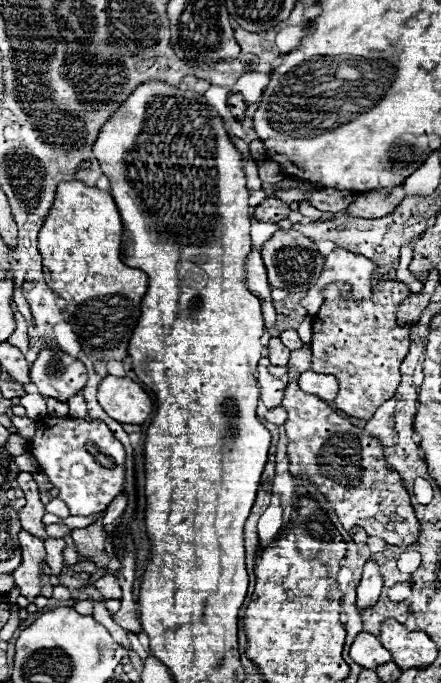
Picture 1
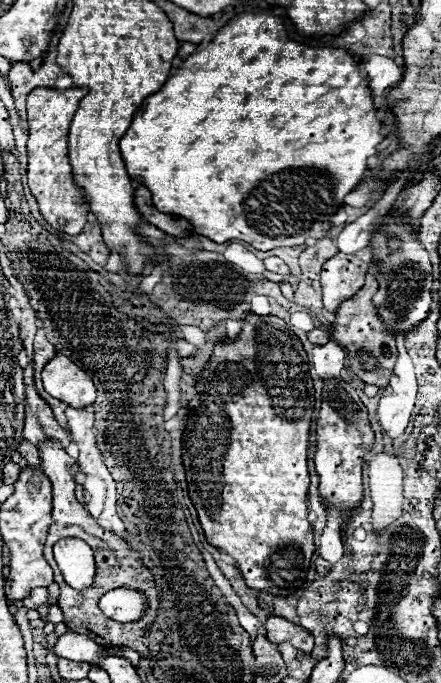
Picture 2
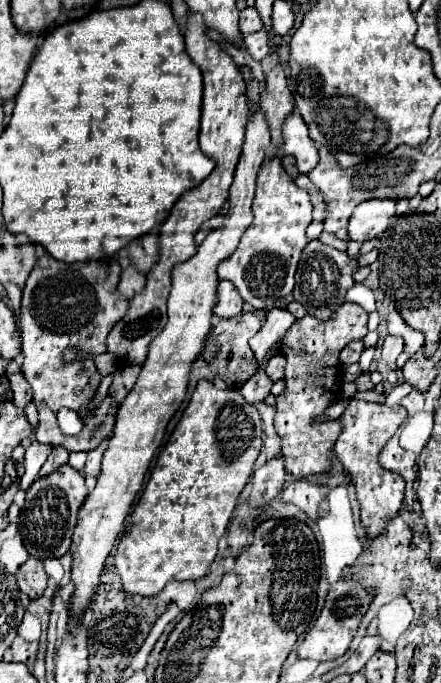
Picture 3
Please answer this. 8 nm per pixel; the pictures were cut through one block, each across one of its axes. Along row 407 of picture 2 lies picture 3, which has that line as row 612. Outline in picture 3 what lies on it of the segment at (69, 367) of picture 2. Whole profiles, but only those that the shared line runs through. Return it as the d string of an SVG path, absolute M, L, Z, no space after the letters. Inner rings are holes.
M248 104L248 118L246 118L246 136L242 144L242 154L236 166L234 182L230 188L230 210L226 214L226 222L212 230L206 240L198 246L198 252L172 268L172 290L168 298L168 324L164 330L152 340L148 358L142 366L136 386L128 392L124 402L118 408L116 424L112 436L108 440L108 448L102 456L102 470L98 476L96 488L86 496L84 506L78 512L78 522L74 528L72 544L72 582L74 594L70 596L68 606L72 614L78 618L82 616L96 600L100 588L100 576L104 570L104 562L118 538L124 530L124 520L130 512L132 500L136 498L138 490L142 488L144 474L164 438L166 424L172 414L180 408L182 400L186 398L188 374L190 364L200 356L204 348L204 340L210 334L210 318L212 306L216 304L216 286L218 274L216 266L232 254L236 248L244 228L252 224L252 196L256 188L256 176L270 152L270 130L266 122L266 114L260 106L254 110Z

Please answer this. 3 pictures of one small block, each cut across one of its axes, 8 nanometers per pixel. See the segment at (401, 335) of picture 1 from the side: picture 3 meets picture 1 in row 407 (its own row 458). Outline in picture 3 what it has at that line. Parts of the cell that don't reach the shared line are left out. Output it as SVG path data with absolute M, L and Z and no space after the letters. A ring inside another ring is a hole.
M352 400L344 416L340 416L342 434L336 440L334 454L352 476L352 484L356 486L356 496L360 504L362 528L366 530L370 542L384 532L384 528L400 514L400 508L404 504L404 478L396 472L382 468L378 458L384 444L398 432L398 428L406 420L408 412L402 406L390 408L386 404L358 402L358 400Z

